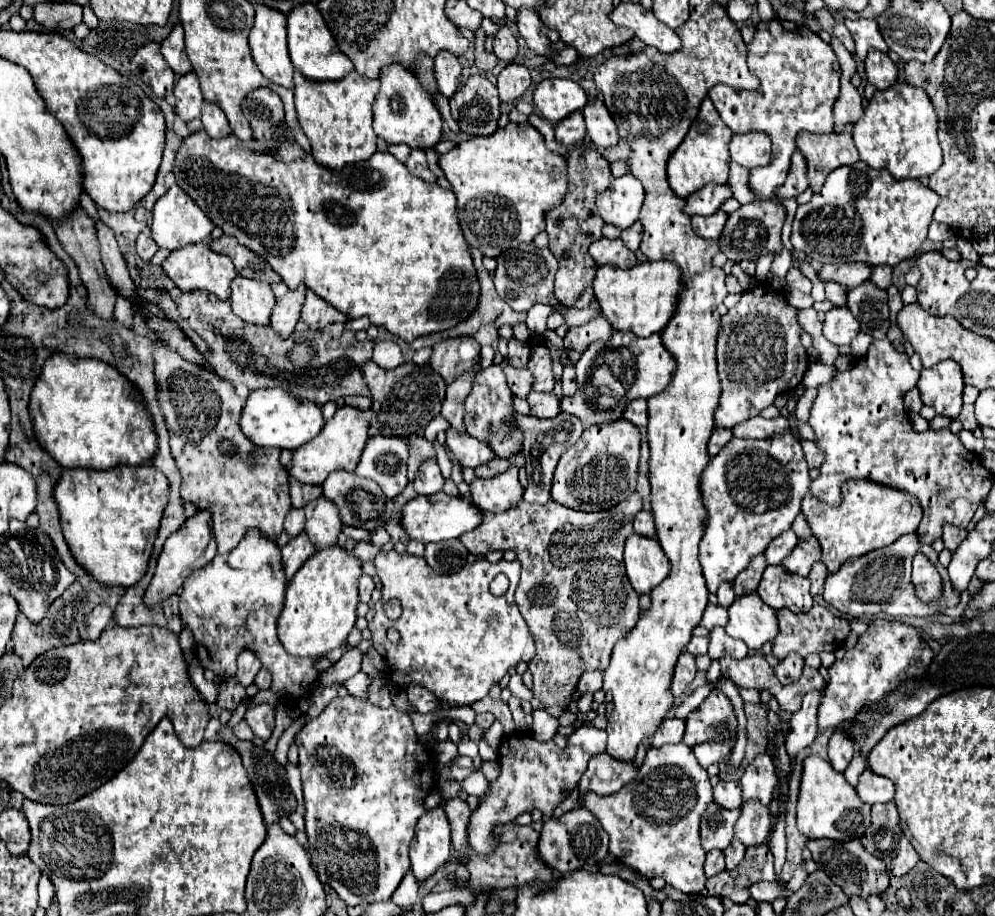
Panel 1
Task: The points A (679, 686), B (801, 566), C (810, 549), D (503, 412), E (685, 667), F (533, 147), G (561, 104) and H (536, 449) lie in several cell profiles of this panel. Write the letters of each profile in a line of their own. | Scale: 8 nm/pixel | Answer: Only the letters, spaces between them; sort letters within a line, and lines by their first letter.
A E
B C
D
F
G
H

